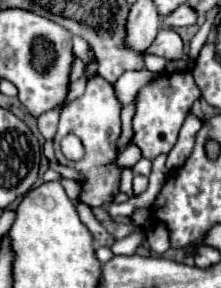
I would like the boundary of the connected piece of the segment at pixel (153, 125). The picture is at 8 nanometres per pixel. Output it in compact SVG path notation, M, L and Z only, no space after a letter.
M190 70L180 72L164 72L162 76L148 82L136 96L136 114L132 118L134 136L130 138L136 144L144 158L154 160L158 154L168 154L178 140L178 132L186 120L188 110L200 98L200 90L194 84Z

